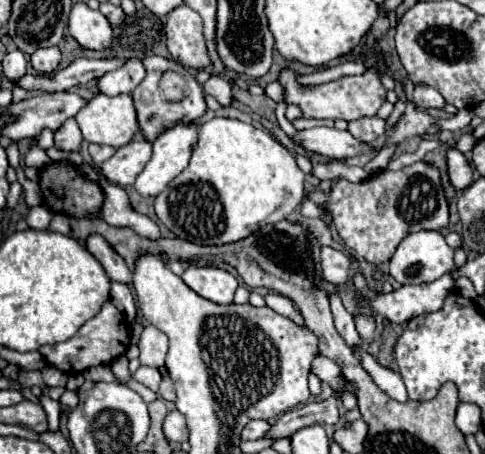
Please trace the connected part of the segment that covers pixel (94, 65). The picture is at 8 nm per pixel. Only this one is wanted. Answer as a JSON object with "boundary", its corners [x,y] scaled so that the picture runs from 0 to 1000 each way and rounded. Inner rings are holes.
{"boundary":[[[157,130],[136,152],[111,161],[111,165],[62,165],[54,161],[37,187],[49,196],[87,196],[87,200],[136,200],[157,187],[173,187],[190,174],[210,170],[219,156],[239,156],[252,148],[264,130]]]}

